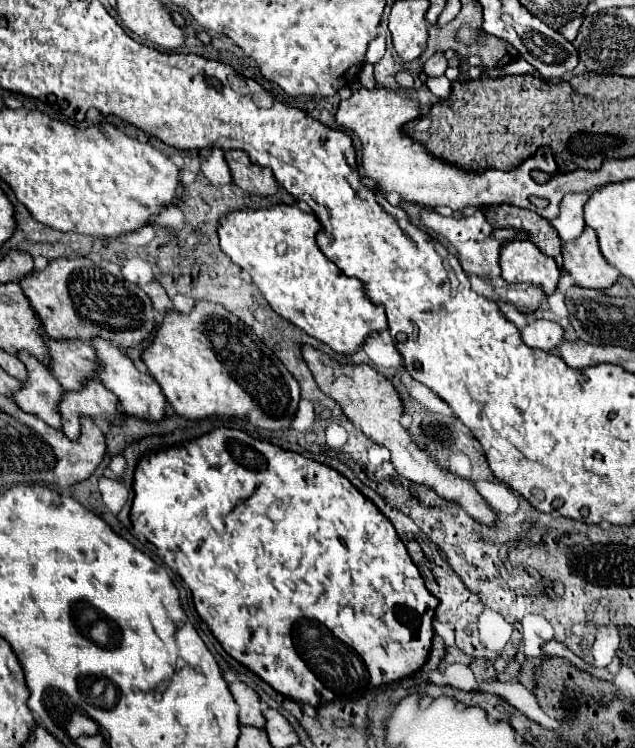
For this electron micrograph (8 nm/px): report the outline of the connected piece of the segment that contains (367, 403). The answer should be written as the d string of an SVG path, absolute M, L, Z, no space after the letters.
M303 347L303 359L309 365L319 389L335 399L343 413L349 417L349 421L359 427L371 441L385 445L391 451L391 463L395 465L397 473L407 477L413 483L427 485L435 489L441 497L447 497L449 501L457 501L473 519L477 519L483 525L493 525L495 513L487 505L487 501L477 493L477 489L471 485L471 481L457 477L445 469L439 469L439 465L427 455L427 451L419 449L417 443L411 441L407 429L401 425L403 417L403 403L391 385L381 373L377 373L373 367L361 363L361 365L339 365L335 359L329 359L325 353L313 349L313 347Z

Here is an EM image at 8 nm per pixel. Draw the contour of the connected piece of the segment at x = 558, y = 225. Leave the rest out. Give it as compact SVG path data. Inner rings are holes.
M571 193L563 197L561 215L551 221L563 241L573 241L581 235L585 227L583 205L587 203L587 199L589 199L589 193Z

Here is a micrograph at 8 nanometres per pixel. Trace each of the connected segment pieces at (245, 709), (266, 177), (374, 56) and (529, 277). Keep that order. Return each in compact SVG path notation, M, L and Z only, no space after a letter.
M241 681L231 683L229 689L231 689L231 695L235 697L235 703L239 705L239 723L263 729L265 719L263 719L261 707L259 707L259 695Z
M225 151L225 159L231 167L233 183L237 183L249 195L275 195L279 191L279 183L273 177L269 167L259 167L251 163L245 151Z
M377 35L371 43L369 43L369 49L367 49L367 55L365 55L365 61L367 63L377 63L385 53L385 37L383 35Z
M513 239L501 247L499 255L501 277L507 283L533 283L541 285L547 295L557 289L559 267L557 263L543 255L529 239Z

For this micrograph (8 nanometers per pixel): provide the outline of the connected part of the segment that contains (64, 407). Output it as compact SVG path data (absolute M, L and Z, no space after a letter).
M87 379L81 389L77 391L65 391L65 397L59 403L61 413L61 425L63 433L69 439L79 437L79 417L81 415L99 415L107 421L115 421L123 411L119 409L119 401L109 389L105 389L97 379Z

